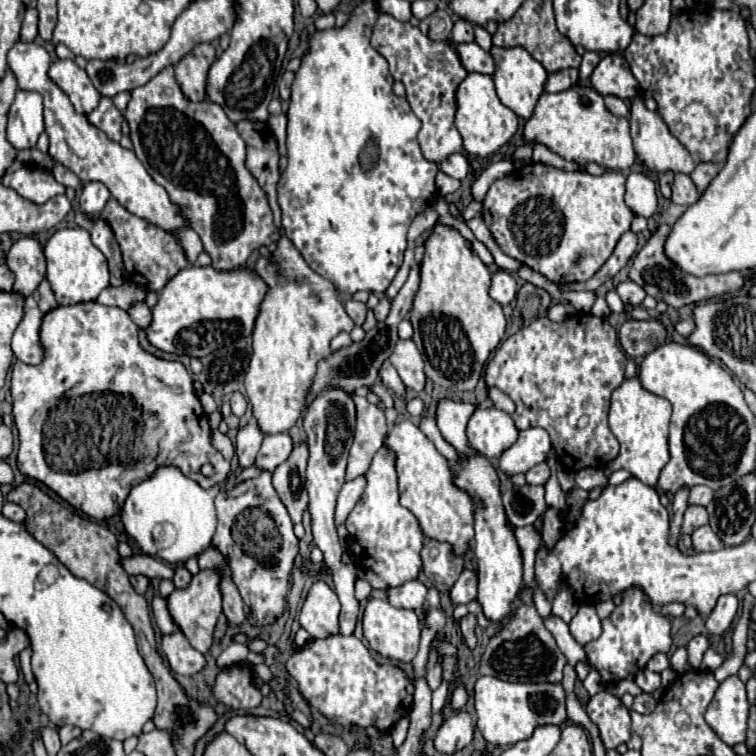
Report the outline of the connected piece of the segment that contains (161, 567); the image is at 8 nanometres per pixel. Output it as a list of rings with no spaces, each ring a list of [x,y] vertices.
[[[132,555],[122,559],[122,567],[128,575],[144,575],[144,577],[160,577],[160,579],[172,579],[174,571],[170,565],[148,557],[148,555]]]

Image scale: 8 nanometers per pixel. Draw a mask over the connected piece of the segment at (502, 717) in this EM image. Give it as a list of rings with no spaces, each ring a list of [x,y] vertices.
[[[480,677],[474,687],[474,701],[478,729],[488,743],[498,747],[510,747],[518,741],[526,741],[540,725],[560,727],[570,721],[562,683],[510,683],[496,677]]]

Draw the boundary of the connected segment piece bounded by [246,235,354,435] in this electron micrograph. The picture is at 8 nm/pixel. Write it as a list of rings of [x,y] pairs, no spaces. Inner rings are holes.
[[[282,235],[270,259],[258,259],[256,275],[268,285],[254,325],[254,353],[246,373],[246,395],[260,429],[270,433],[288,431],[302,415],[304,395],[316,373],[316,363],[330,353],[330,341],[340,331],[352,331],[354,321],[346,315],[334,285],[314,273],[292,241]],[[284,261],[284,275],[280,273]]]

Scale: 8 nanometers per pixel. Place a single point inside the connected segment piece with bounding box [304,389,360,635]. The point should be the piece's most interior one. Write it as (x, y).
(329, 422)

